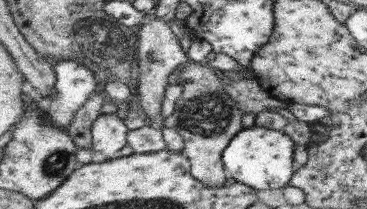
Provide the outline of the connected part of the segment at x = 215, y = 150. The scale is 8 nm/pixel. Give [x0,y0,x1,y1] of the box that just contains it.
[165,52,245,188]

